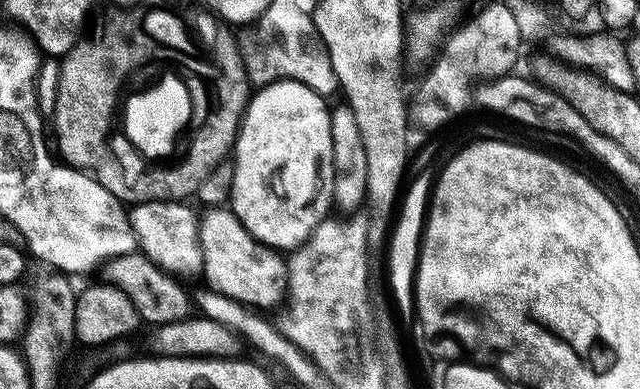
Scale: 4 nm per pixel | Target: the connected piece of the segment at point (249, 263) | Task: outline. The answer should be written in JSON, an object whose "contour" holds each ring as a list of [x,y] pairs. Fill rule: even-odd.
{"contour":[[[206,208],[198,218],[198,240],[202,249],[202,271],[206,276],[205,285],[234,298],[237,302],[249,304],[254,308],[270,306],[283,295],[285,263],[281,253],[257,242],[246,231],[246,226],[229,208]],[[251,302],[251,303],[250,303]],[[254,305],[254,306],[253,306]]]}

